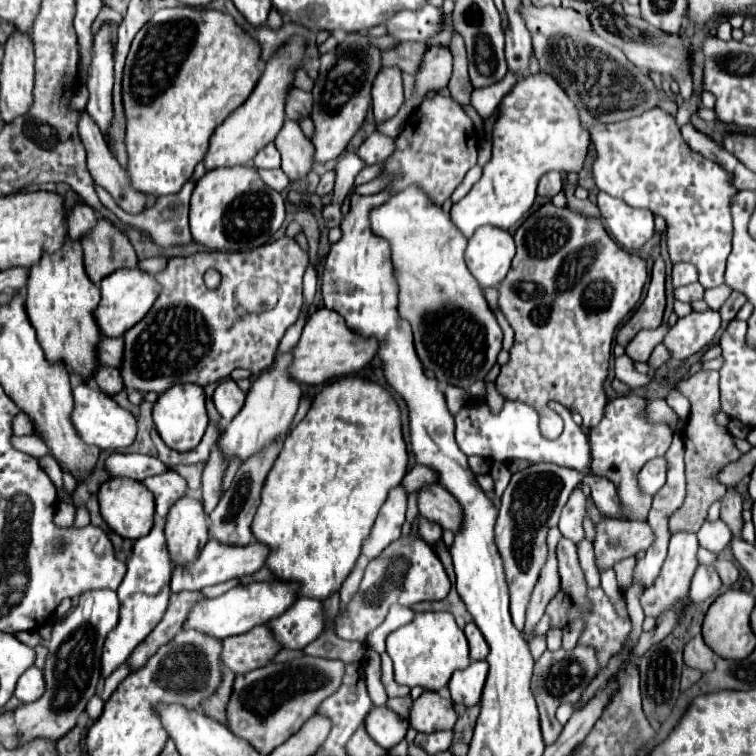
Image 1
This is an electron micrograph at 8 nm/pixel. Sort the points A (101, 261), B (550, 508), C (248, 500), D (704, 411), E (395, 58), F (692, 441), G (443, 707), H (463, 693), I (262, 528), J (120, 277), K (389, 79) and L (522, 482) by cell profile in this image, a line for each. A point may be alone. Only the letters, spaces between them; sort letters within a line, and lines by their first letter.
A
B L
C
D F
E
G
H
I
J
K

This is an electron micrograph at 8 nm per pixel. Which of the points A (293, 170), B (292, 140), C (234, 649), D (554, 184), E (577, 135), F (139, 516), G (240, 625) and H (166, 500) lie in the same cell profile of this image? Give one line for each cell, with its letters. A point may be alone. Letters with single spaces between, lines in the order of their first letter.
A B
C
D
E
F
G
H

